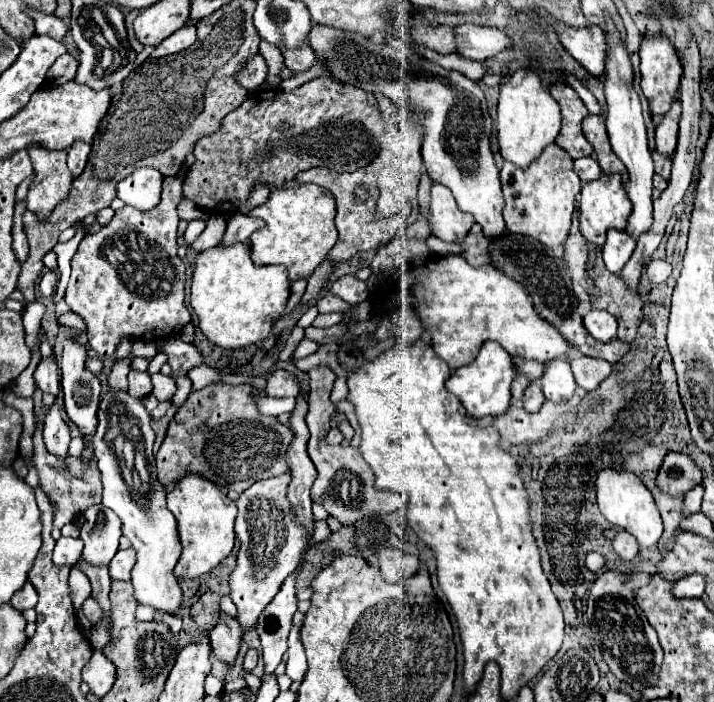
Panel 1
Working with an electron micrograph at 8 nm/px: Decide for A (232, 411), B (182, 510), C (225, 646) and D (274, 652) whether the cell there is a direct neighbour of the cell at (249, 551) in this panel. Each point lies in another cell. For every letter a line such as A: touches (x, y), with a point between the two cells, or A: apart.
A: touches (263, 479)
B: touches (235, 518)
C: touches (239, 624)
D: touches (275, 594)

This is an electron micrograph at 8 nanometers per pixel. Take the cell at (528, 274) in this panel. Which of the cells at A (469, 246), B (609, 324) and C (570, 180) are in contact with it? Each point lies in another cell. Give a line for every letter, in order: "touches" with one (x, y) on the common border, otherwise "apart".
A: touches (488, 251)
B: touches (592, 335)
C: touches (530, 238)

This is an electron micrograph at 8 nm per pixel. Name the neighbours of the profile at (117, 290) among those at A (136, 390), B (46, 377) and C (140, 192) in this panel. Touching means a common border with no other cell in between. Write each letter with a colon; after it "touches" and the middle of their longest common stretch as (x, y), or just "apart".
A: apart
B: apart
C: touches (152, 207)

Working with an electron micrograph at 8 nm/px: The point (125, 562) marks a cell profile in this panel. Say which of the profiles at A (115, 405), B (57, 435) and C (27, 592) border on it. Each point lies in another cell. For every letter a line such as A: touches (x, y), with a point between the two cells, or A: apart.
A: touches (135, 561)
B: apart
C: apart

